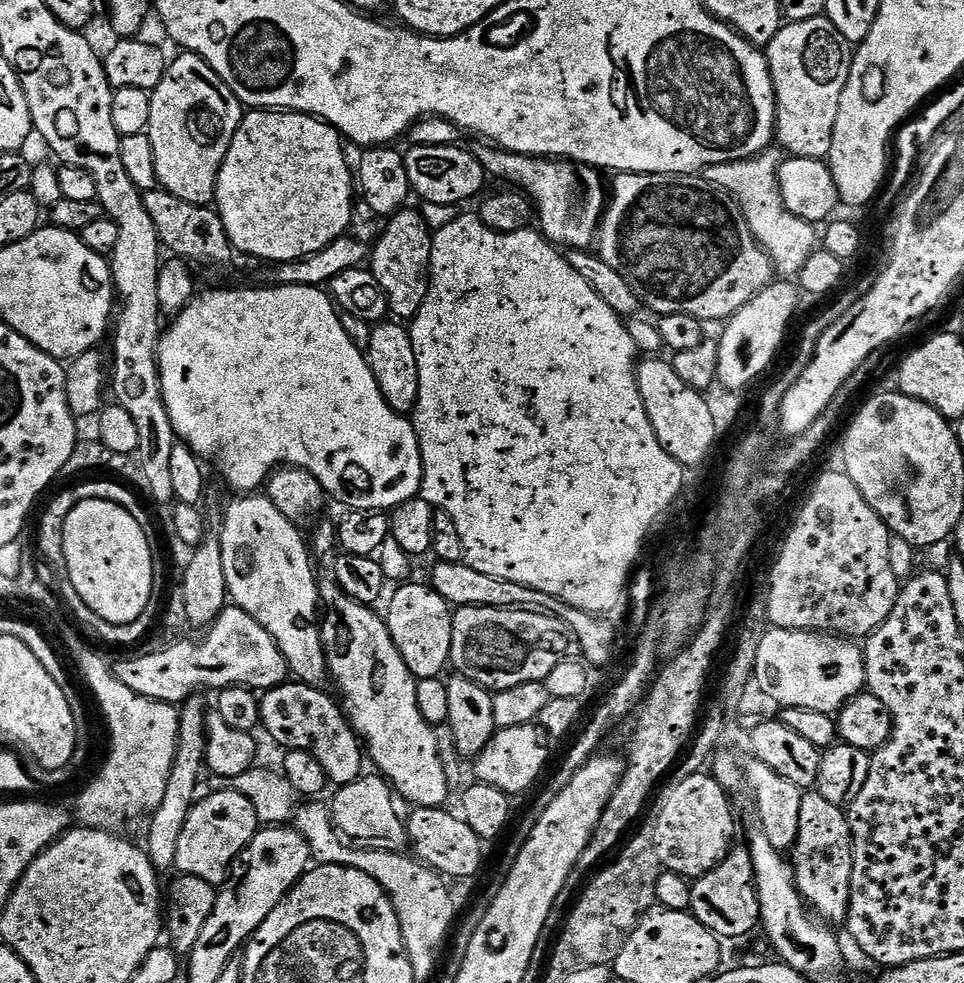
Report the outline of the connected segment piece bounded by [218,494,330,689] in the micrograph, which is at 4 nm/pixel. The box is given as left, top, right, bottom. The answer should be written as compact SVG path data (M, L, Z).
M244 494L229 506L224 512L224 525L218 528L220 533L220 545L222 546L222 570L226 574L226 586L228 587L228 595L231 603L241 608L254 618L255 622L258 622L259 626L262 626L266 630L267 634L270 634L270 638L277 644L278 650L285 656L285 662L288 663L289 673L299 683L308 684L310 687L323 689L325 687L324 679L329 679L330 673L328 670L328 659L324 653L324 637L322 635L321 625L316 625L312 619L316 616L316 603L319 605L322 600L322 592L318 587L316 589L316 576L312 573L312 564L308 561L308 552L310 553L309 545L300 537L301 529L295 524L291 524L284 514L278 510L278 506L274 506L274 502L270 502L270 498L267 494Z

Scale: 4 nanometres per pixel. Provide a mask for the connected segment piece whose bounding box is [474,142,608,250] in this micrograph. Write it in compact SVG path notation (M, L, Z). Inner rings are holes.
M480 142L474 148L474 154L489 177L509 180L512 183L509 185L523 190L531 203L537 204L536 220L538 216L539 229L549 243L572 250L586 250L595 243L600 217L607 207L608 197L608 186L606 182L604 184L599 169L578 165L573 161L506 152L488 142Z

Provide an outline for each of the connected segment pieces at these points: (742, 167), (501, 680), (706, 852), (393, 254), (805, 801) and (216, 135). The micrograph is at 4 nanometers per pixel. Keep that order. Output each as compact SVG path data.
M765 150L748 160L735 160L729 164L715 164L706 169L706 178L725 192L736 203L739 215L746 218L754 238L772 259L772 267L781 277L799 277L806 258L818 248L818 228L815 223L796 217L782 202L778 169L782 163L779 151Z
M456 608L452 614L452 659L451 667L455 669L459 675L466 677L470 682L474 682L478 686L487 688L489 692L495 694L502 690L510 690L510 686L522 686L522 682L538 682L545 681L547 675L550 674L554 666L558 666L569 655L568 640L570 644L570 632L559 615L549 614L539 610L529 610L527 608Z
M711 774L688 776L669 790L668 797L660 804L656 828L651 829L658 858L667 871L689 878L705 876L728 857L734 847L732 835L736 832L728 796L726 789Z
M400 210L395 213L387 221L388 224L384 228L384 233L381 234L380 237L376 240L376 245L373 243L370 248L370 271L374 274L374 278L378 278L378 286L382 286L382 294L386 294L386 298L388 299L388 311L391 313L393 317L397 321L400 322L410 322L415 316L418 314L418 310L422 306L422 302L426 298L426 294L428 293L428 278L432 270L432 237L433 233L430 231L428 232L428 224L426 221L423 220L422 217L419 216L416 212L408 212L409 210Z
M815 790L805 791L802 795L802 810L800 811L799 839L796 847L791 849L790 863L796 874L796 889L799 890L804 903L821 920L840 926L847 921L850 907L850 886L852 885L852 827L848 824L845 809L834 806L822 798L822 794Z
M184 52L177 60L173 59L162 82L158 82L158 86L150 95L150 122L146 134L154 146L159 187L191 204L211 205L216 194L216 179L226 158L226 150L230 148L230 142L246 115L244 105L234 94L234 90L230 90L230 86L226 86L226 82L218 78L216 71L193 52Z

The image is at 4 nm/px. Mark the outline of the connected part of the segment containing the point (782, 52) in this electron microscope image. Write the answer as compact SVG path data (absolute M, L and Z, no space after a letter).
M827 15L815 16L797 24L785 23L780 33L766 46L768 68L772 71L772 85L776 91L776 135L779 147L789 157L824 160L834 138L834 122L838 122L838 102L842 102L842 90L850 78L853 45L848 43L828 20Z

